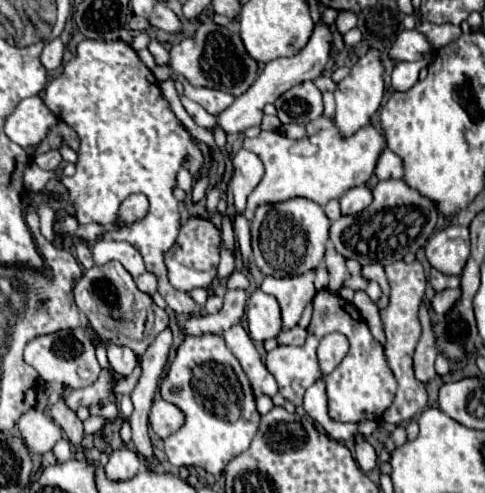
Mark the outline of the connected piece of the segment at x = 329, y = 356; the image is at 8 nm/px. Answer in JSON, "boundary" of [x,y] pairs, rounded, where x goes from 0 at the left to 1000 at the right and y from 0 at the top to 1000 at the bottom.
{"boundary":[[[705,677],[668,682],[654,708],[662,755],[668,755],[668,759],[685,755],[713,718],[718,718],[718,690]]]}

